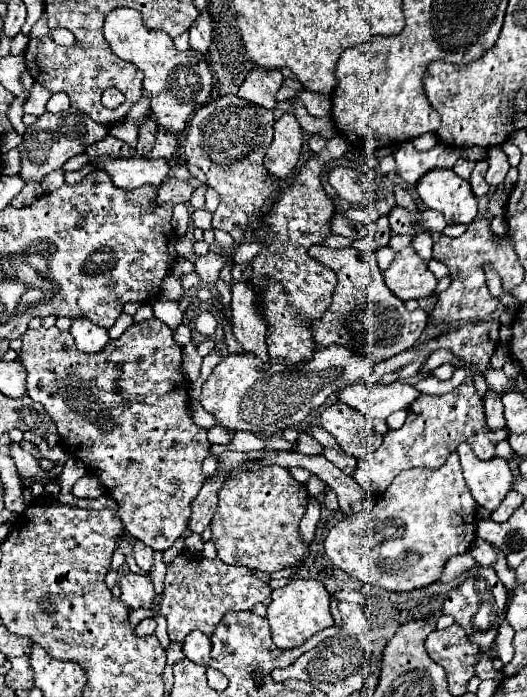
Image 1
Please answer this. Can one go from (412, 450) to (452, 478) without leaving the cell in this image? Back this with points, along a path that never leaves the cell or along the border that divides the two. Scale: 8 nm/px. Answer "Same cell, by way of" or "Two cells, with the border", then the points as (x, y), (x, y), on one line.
Two cells, with the border (376, 496), (386, 491), (396, 478), (396, 475), (399, 475), (402, 471), (415, 468), (439, 469), (453, 452), (457, 452)

